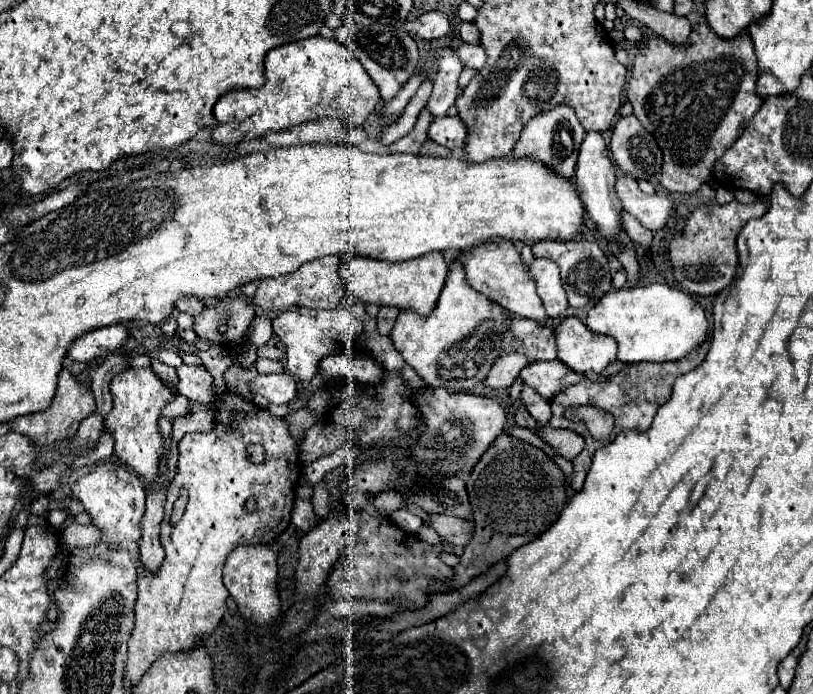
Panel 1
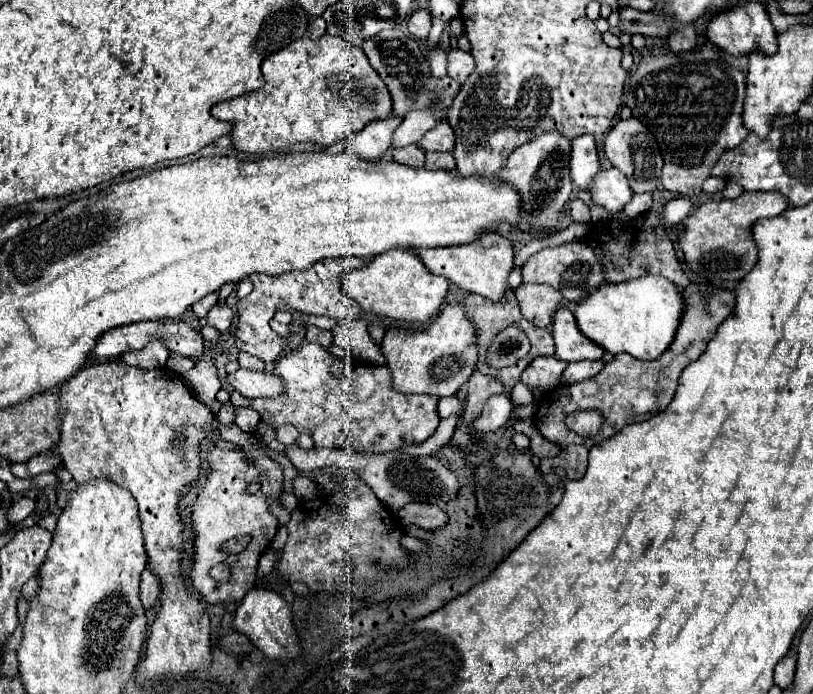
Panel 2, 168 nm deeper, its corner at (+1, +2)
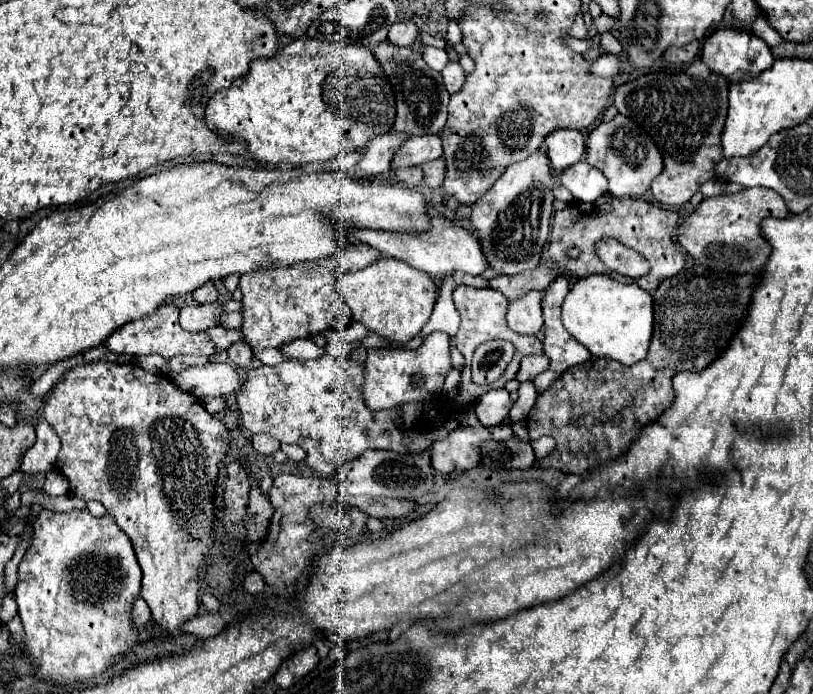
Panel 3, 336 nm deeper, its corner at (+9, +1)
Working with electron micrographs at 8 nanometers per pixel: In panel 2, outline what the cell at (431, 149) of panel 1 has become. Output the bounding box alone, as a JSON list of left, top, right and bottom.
[426,152,456,172]

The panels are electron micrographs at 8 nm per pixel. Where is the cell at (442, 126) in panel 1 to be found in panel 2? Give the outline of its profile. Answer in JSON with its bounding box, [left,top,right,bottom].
[418,122,454,152]

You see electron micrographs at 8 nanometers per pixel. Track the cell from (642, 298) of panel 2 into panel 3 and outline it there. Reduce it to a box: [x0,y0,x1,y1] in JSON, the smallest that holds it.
[562,275,654,365]

